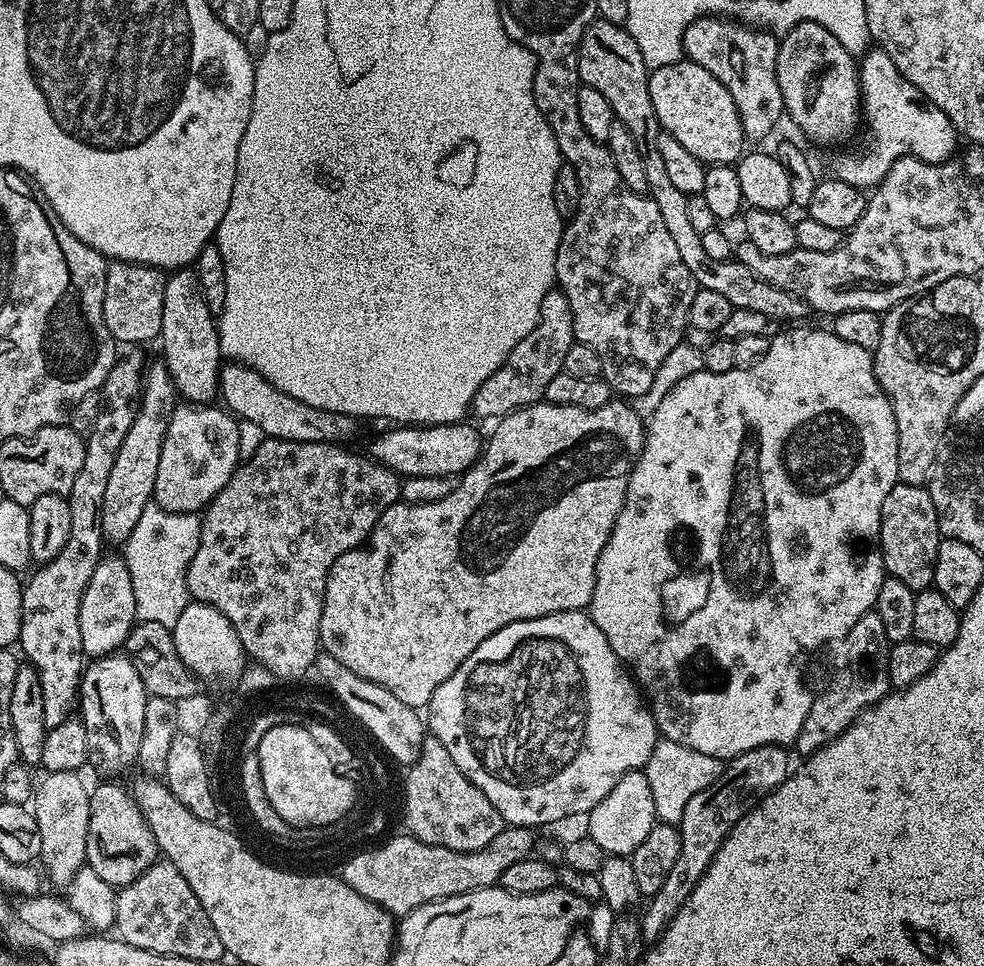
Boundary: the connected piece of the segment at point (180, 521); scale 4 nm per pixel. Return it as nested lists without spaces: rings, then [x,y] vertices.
[[[153,502],[142,510],[134,534],[122,545],[122,555],[134,586],[137,621],[158,622],[174,627],[182,610],[190,602],[186,574],[200,541],[199,515],[190,512],[167,512]]]

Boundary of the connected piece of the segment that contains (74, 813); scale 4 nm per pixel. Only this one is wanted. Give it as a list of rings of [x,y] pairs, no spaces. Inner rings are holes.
[[[50,772],[43,778],[44,781],[37,783],[34,788],[34,799],[30,805],[32,813],[36,815],[38,822],[38,830],[42,830],[42,854],[39,858],[39,863],[42,865],[43,871],[46,873],[46,880],[52,884],[57,884],[57,889],[67,889],[68,883],[74,878],[74,874],[78,874],[80,868],[85,867],[86,864],[86,830],[90,830],[90,788],[89,785],[84,785],[83,775],[80,772]]]

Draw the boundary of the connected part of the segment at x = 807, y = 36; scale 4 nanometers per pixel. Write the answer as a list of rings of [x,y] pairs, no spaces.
[[[802,22],[783,33],[776,59],[776,73],[782,86],[784,111],[816,144],[840,144],[862,124],[862,93],[857,57],[852,56],[818,22]]]

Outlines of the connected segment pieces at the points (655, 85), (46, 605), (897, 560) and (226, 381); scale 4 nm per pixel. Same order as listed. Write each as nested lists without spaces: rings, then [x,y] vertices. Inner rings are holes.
[[[682,58],[676,64],[651,69],[648,85],[650,86],[650,102],[654,102],[654,114],[658,114],[661,129],[674,138],[678,138],[678,142],[682,142],[682,146],[686,146],[686,150],[690,150],[694,158],[701,160],[705,166],[735,165],[739,161],[746,148],[740,115],[734,98],[730,98],[726,86],[722,86],[722,82],[718,82],[718,78],[710,74],[710,70],[698,66],[690,58]]]
[[[132,350],[128,357],[117,359],[110,374],[104,379],[102,396],[106,403],[98,414],[98,422],[94,422],[91,432],[84,442],[82,470],[78,470],[78,478],[74,478],[74,486],[68,491],[70,506],[70,538],[66,538],[66,546],[58,550],[58,554],[50,562],[39,565],[22,588],[22,614],[20,615],[19,651],[24,651],[23,659],[32,665],[38,674],[42,686],[42,711],[46,713],[48,729],[58,726],[58,722],[69,719],[73,715],[80,695],[80,677],[84,674],[86,657],[82,650],[82,630],[78,630],[78,614],[82,606],[82,594],[94,574],[106,548],[106,541],[100,534],[100,511],[102,498],[106,495],[106,482],[110,478],[110,469],[114,467],[114,458],[118,458],[118,450],[122,450],[122,438],[130,434],[130,426],[136,417],[136,409],[142,387],[142,373],[146,360],[139,356],[139,351]]]
[[[899,482],[895,484],[890,494],[886,494],[886,502],[882,502],[880,519],[879,545],[885,573],[898,578],[898,582],[906,582],[906,586],[910,586],[915,593],[933,587],[941,539],[938,510],[934,510],[934,498],[930,498],[927,487]]]
[[[228,362],[220,369],[219,399],[226,405],[227,411],[235,414],[241,421],[249,420],[264,431],[265,437],[290,442],[318,442],[319,444],[347,445],[360,432],[361,421],[350,414],[322,410],[290,398],[278,390],[262,374],[258,374],[247,364]]]

